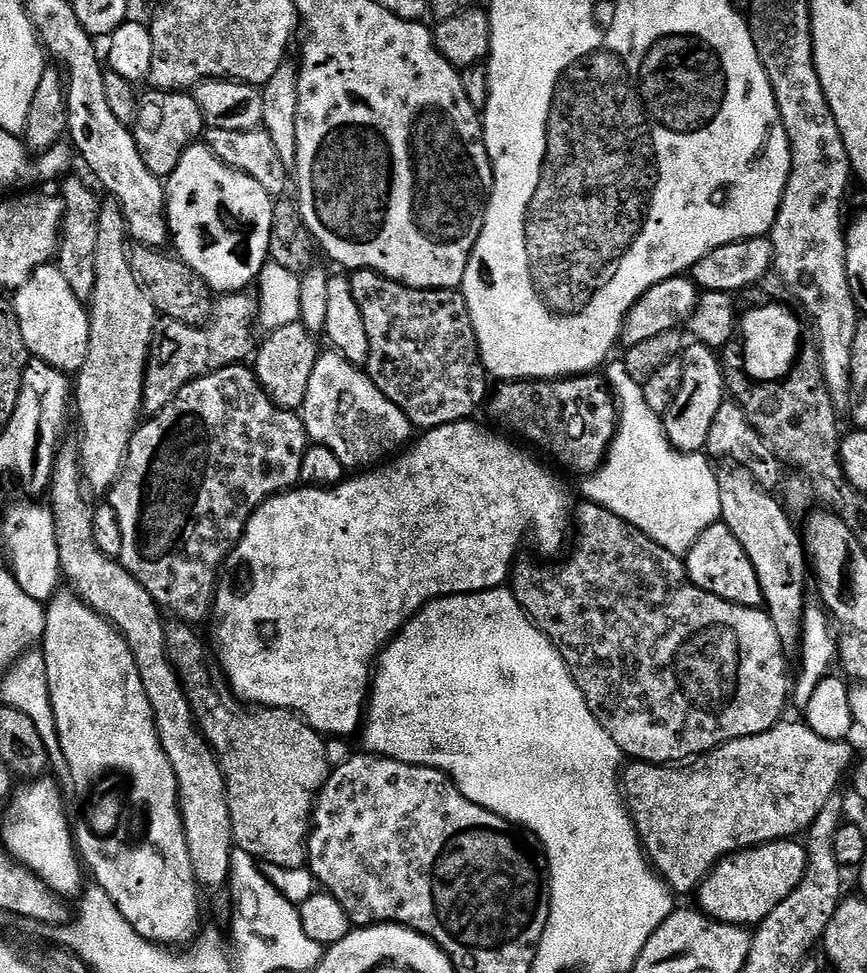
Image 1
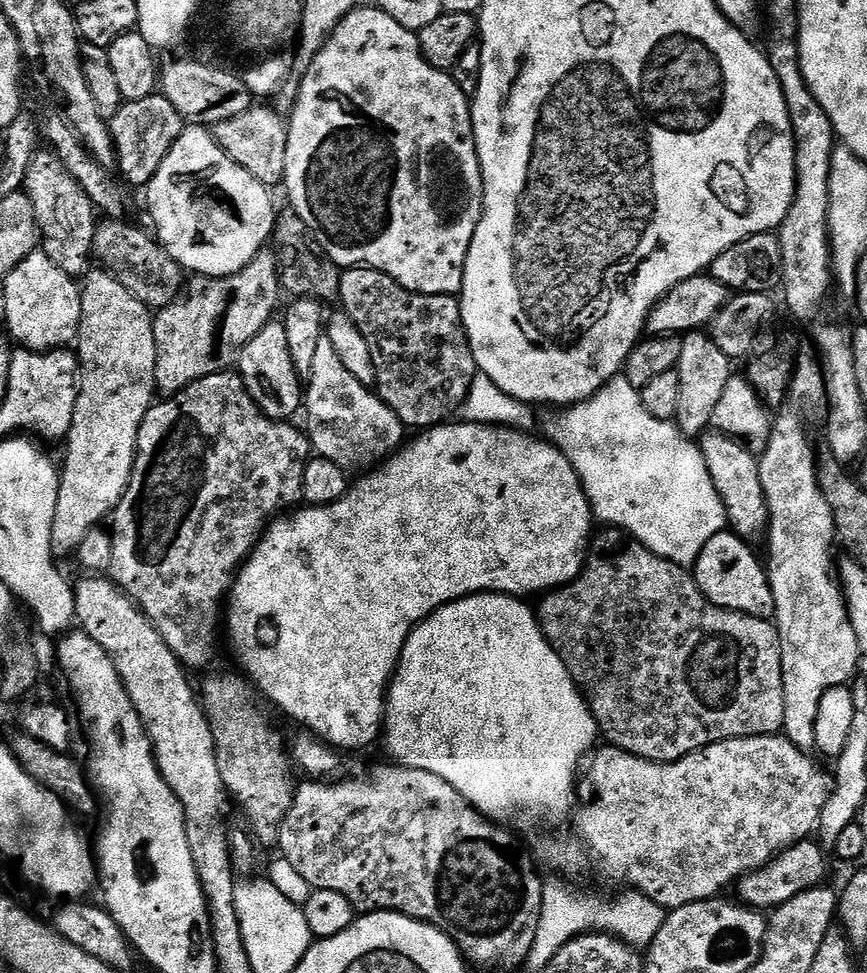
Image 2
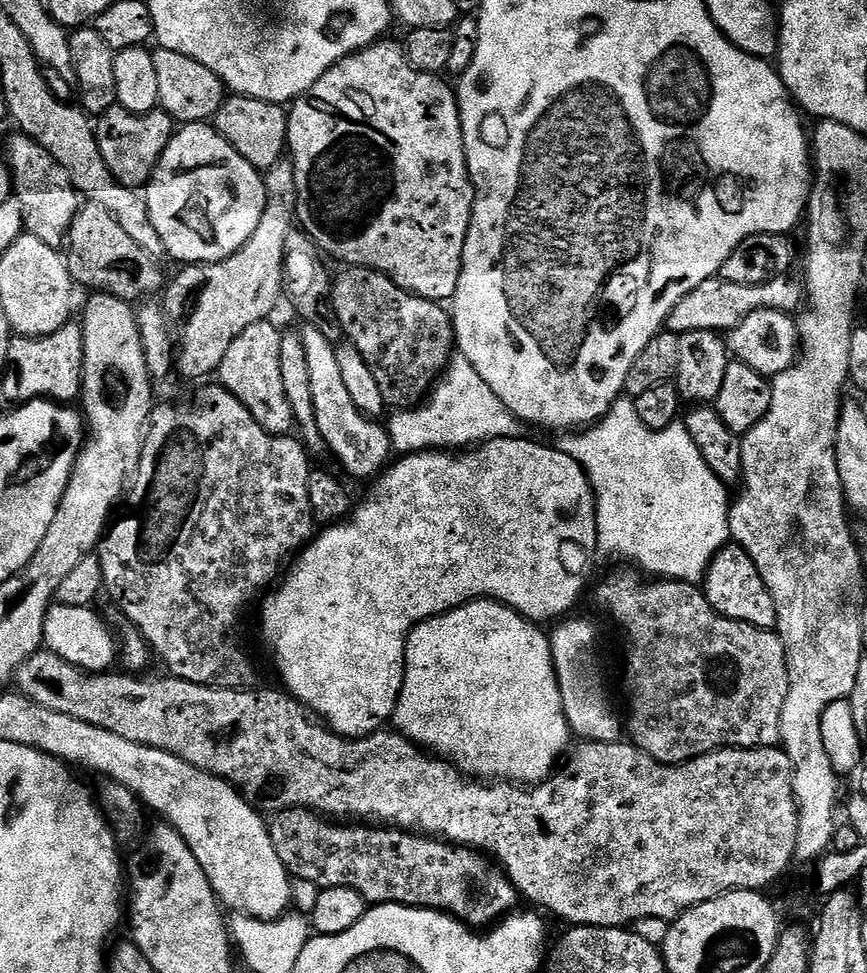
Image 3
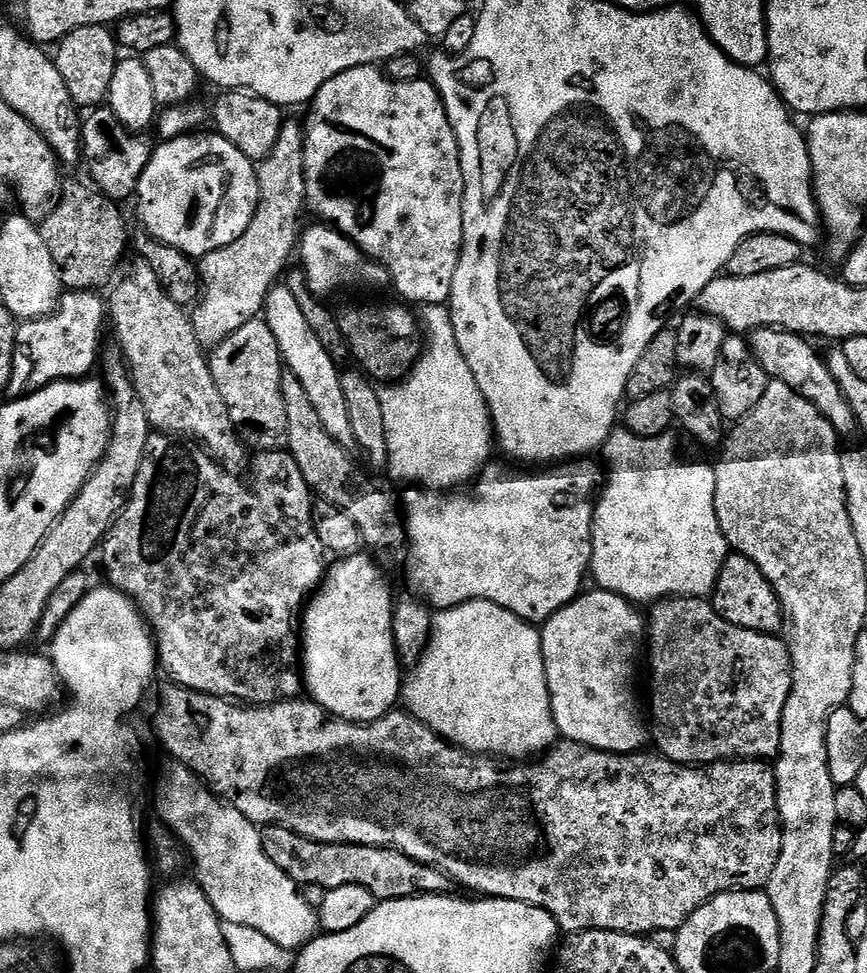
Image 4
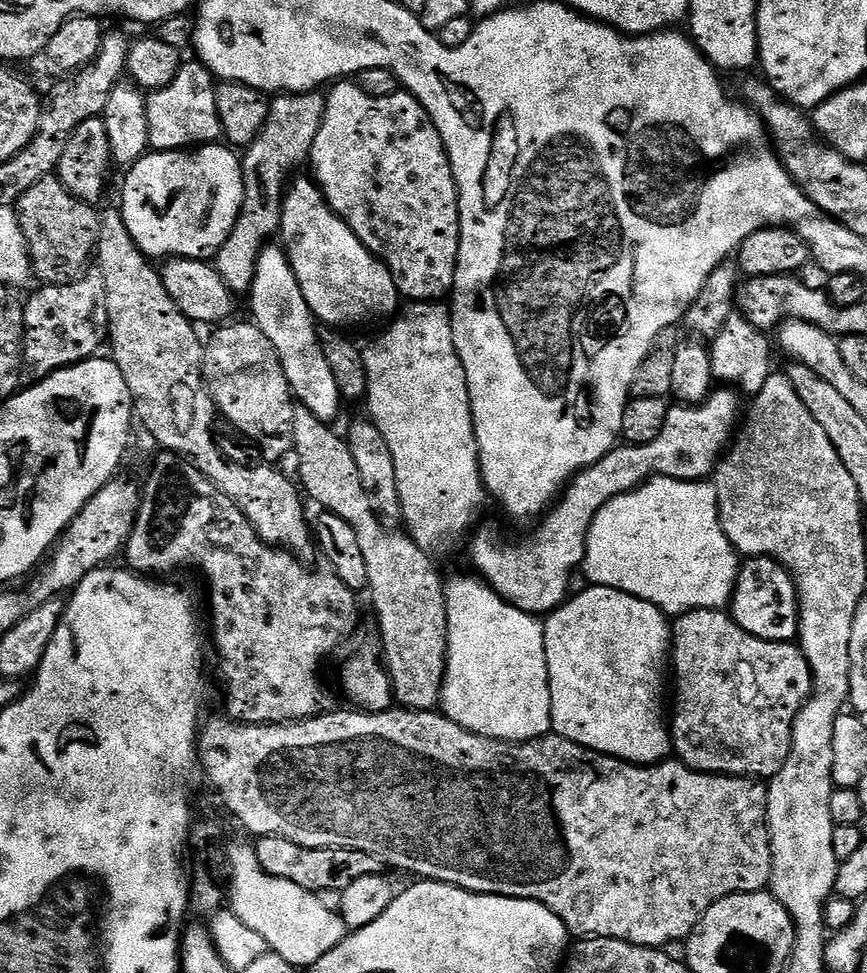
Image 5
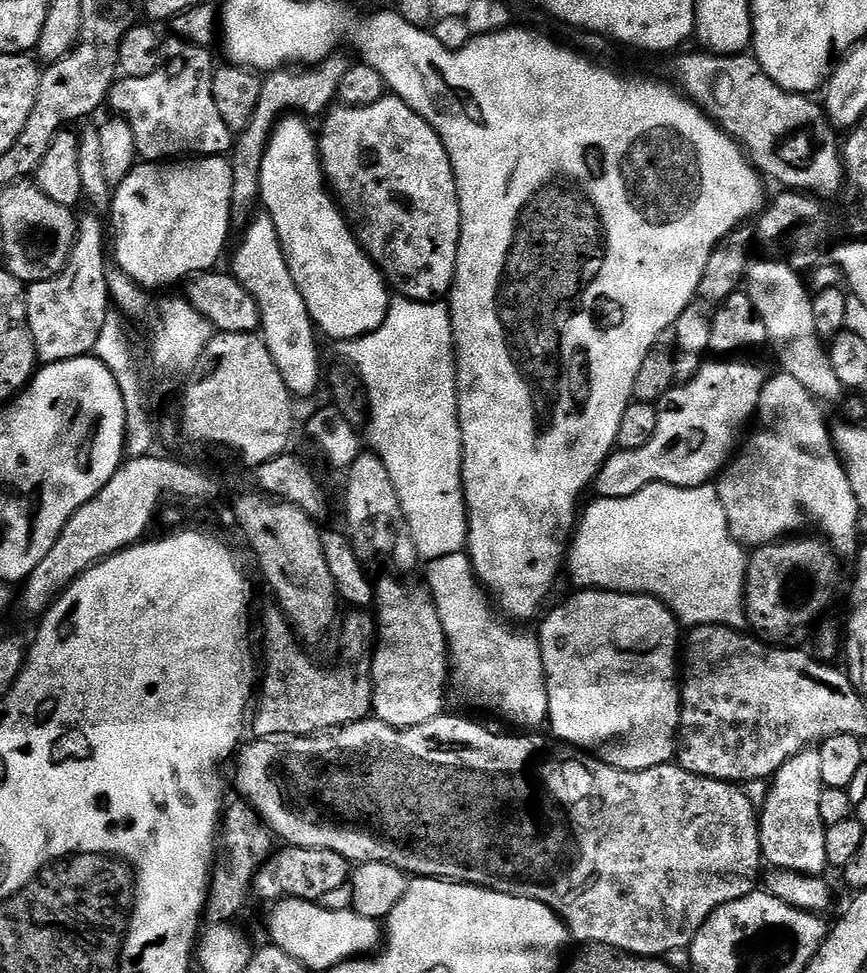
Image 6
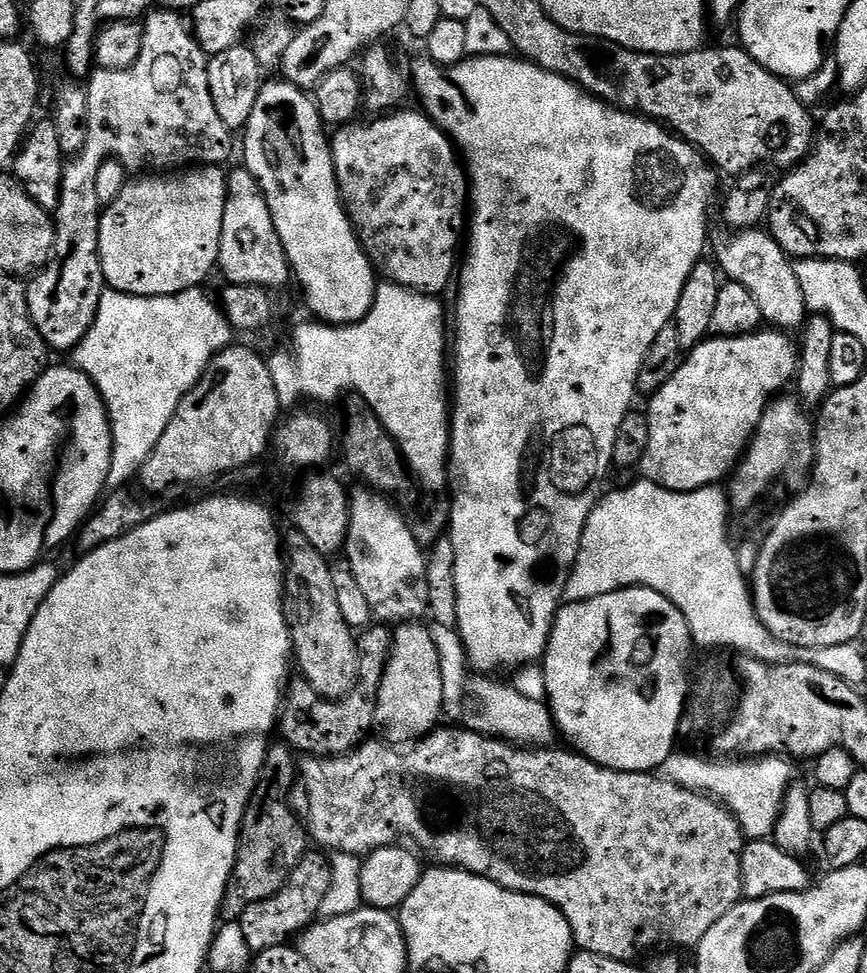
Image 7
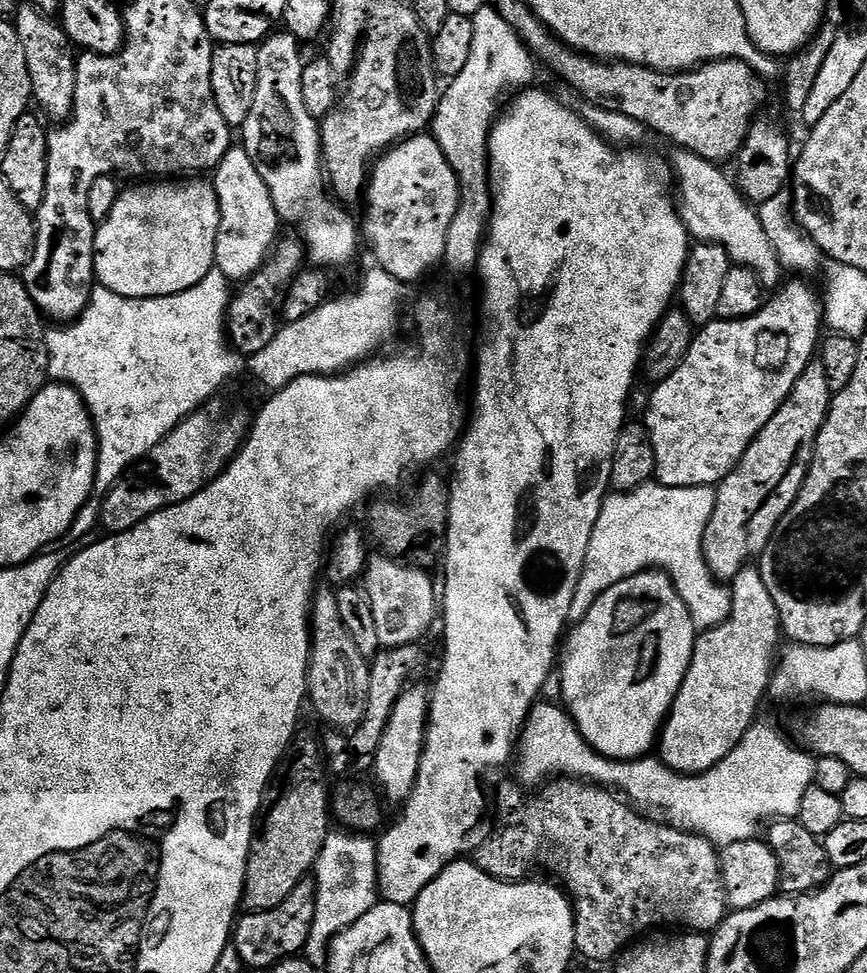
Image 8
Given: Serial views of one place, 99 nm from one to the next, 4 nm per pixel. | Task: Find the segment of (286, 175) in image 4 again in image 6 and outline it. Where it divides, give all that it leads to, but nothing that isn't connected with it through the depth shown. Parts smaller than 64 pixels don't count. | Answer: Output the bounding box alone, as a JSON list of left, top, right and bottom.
[230,50,350,217]

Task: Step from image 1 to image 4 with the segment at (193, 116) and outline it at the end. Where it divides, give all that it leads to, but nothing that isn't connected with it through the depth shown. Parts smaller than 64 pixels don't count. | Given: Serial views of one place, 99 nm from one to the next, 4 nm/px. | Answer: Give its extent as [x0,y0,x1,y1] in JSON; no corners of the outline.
[80,106,154,202]

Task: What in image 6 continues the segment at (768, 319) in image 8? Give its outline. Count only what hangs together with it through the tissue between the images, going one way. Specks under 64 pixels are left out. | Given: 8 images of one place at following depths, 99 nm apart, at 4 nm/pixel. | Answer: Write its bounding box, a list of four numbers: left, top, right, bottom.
[594,358,766,500]

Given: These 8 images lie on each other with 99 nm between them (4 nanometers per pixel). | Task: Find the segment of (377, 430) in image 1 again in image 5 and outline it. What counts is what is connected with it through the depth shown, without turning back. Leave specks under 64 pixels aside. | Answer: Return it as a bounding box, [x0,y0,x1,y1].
[250,246,342,421]

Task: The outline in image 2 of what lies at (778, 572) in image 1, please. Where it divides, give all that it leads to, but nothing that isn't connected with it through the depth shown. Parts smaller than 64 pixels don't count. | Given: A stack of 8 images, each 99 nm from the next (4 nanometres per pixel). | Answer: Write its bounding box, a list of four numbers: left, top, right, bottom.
[699,430,768,538]

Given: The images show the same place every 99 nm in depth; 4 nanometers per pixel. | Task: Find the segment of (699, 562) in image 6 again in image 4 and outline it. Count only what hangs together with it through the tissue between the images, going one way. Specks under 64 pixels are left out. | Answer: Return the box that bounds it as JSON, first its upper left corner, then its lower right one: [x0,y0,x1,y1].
[590,430,730,606]

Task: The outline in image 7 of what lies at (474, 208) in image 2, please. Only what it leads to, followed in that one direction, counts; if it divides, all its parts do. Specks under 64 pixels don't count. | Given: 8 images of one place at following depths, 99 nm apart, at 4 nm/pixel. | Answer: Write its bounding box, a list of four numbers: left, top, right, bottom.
[331,110,470,297]

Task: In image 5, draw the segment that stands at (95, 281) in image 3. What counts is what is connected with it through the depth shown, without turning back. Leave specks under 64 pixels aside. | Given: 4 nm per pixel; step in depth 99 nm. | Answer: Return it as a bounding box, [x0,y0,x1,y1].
[14,176,100,285]

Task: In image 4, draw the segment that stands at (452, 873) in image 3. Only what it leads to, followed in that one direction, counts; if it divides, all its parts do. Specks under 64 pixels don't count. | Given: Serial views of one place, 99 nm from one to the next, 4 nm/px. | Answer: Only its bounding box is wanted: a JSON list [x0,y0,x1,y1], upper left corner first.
[260,824,450,901]

